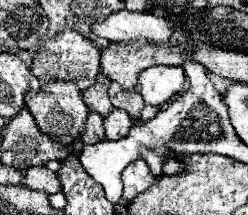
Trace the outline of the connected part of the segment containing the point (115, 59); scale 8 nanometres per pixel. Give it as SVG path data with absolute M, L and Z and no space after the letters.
M133 40L131 44L115 44L101 52L101 72L117 82L123 90L133 90L139 82L139 74L145 68L159 64L181 64L185 54L175 44L147 44L147 40Z

